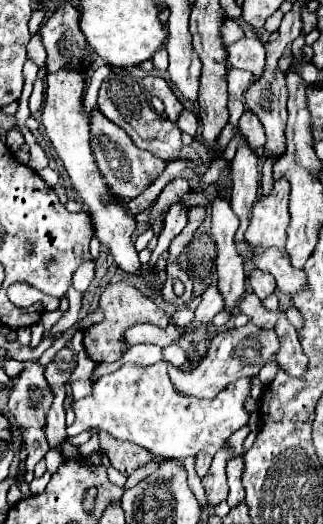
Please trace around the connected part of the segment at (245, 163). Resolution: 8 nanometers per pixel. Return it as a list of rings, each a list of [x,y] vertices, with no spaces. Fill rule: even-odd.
[[[246,140],[240,142],[232,166],[232,196],[230,206],[240,220],[236,232],[236,244],[244,242],[244,232],[250,224],[250,210],[258,200],[258,156],[248,148]]]

